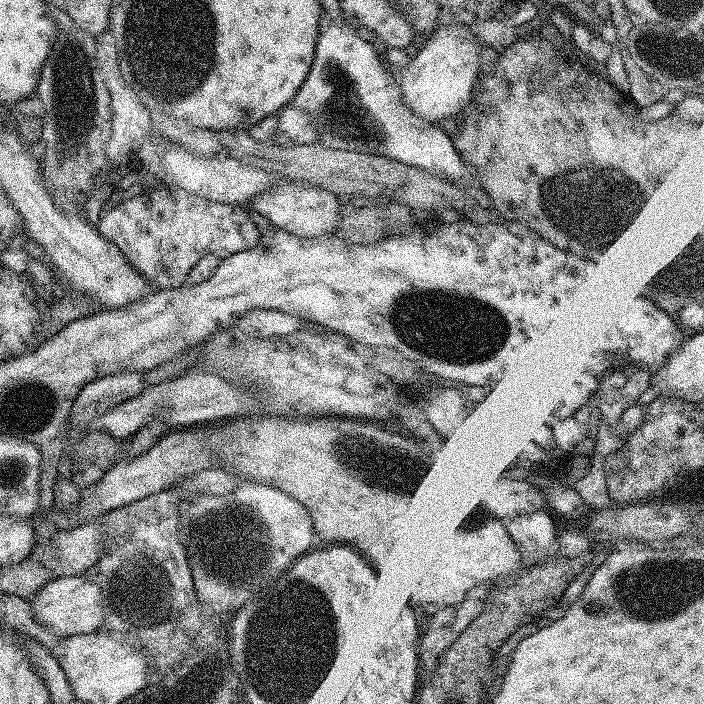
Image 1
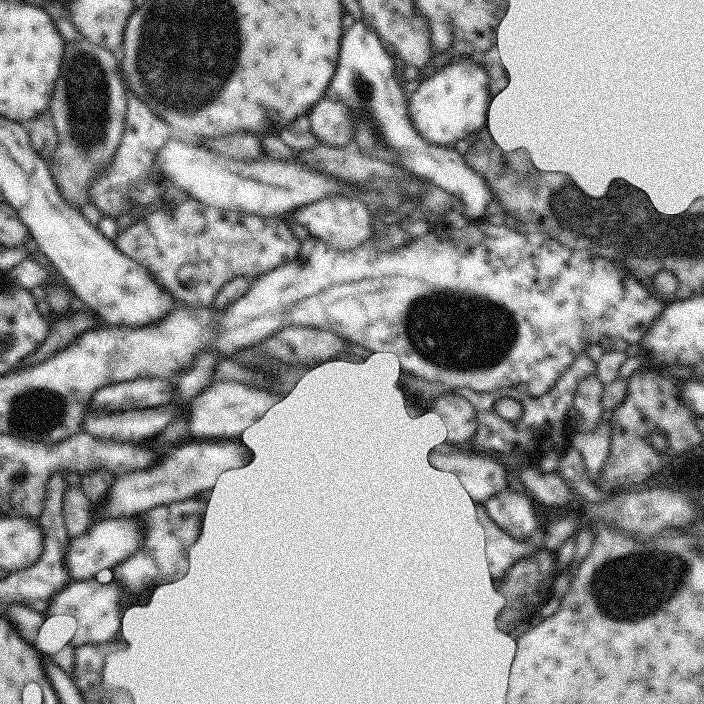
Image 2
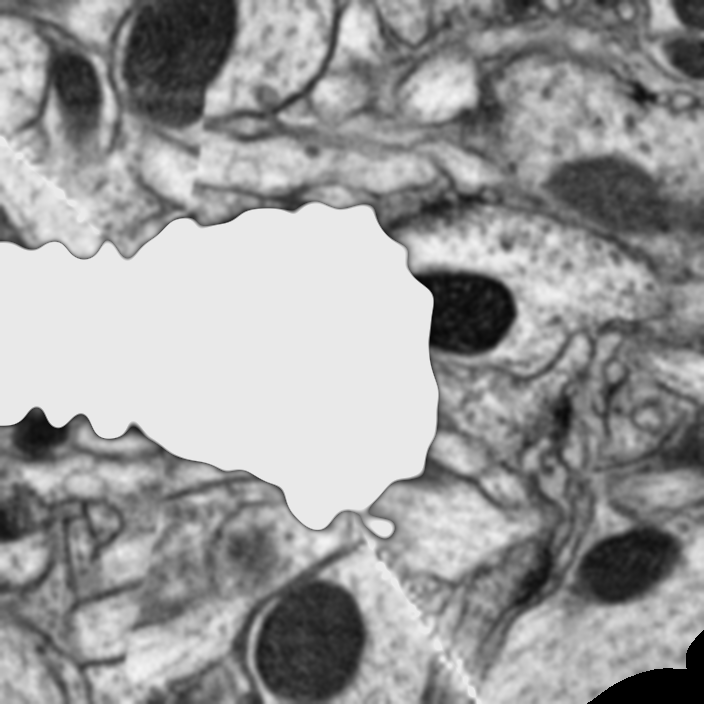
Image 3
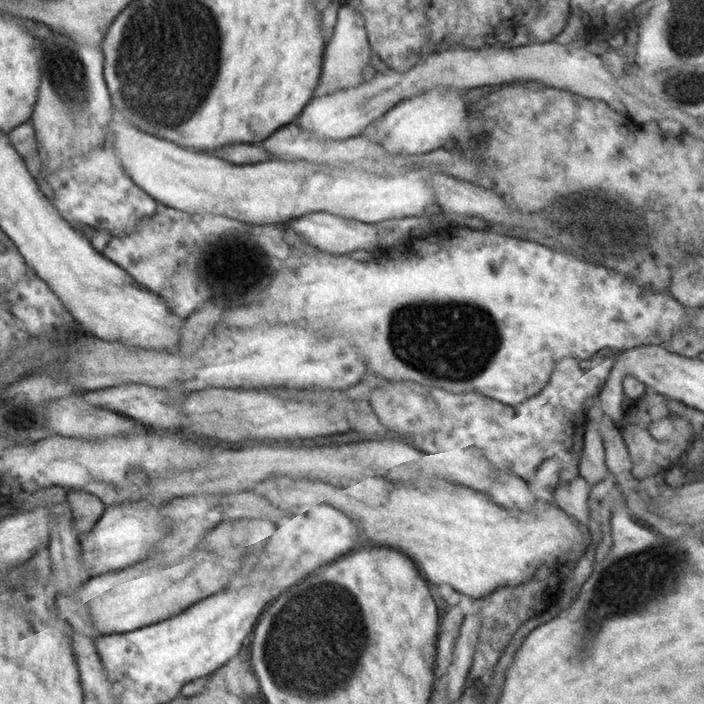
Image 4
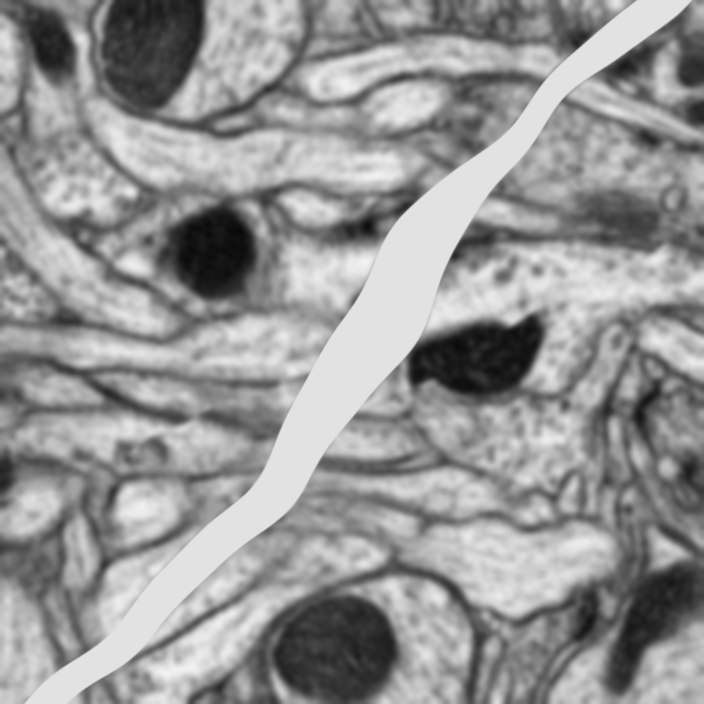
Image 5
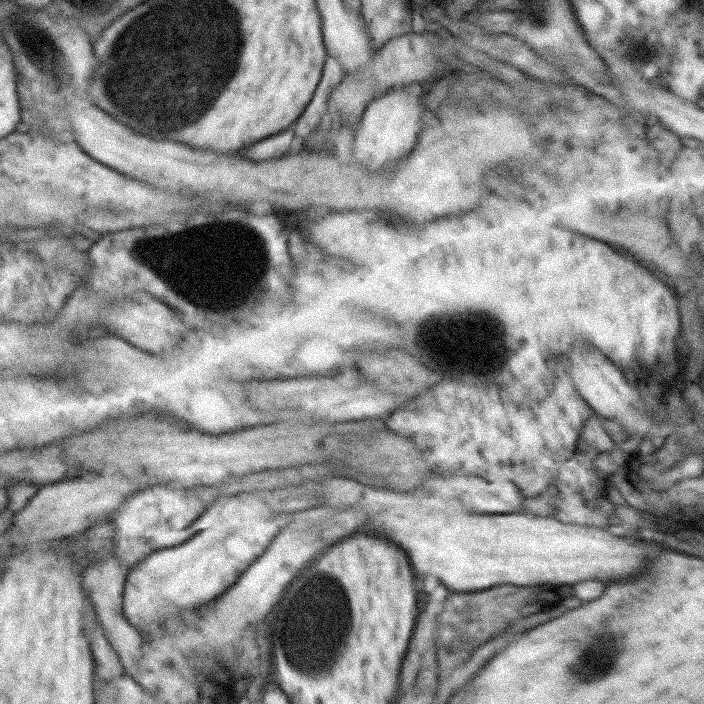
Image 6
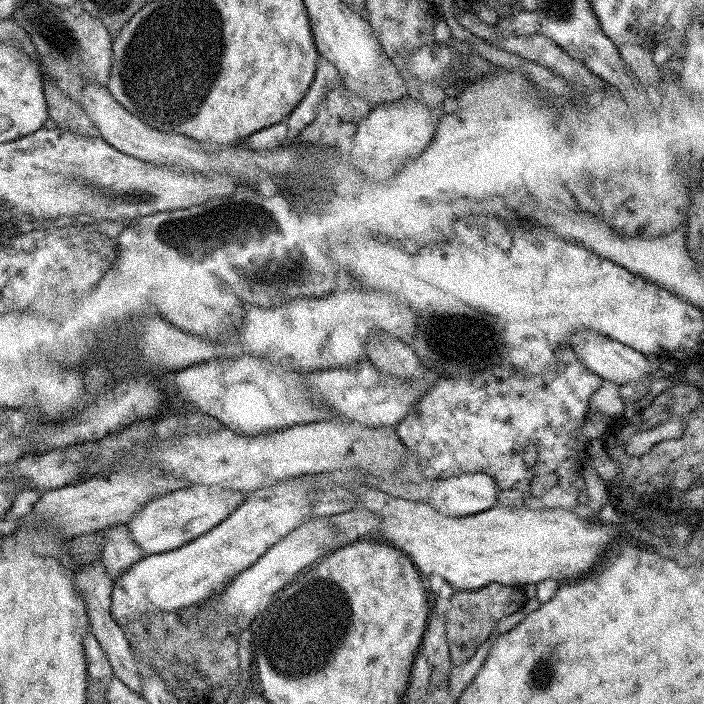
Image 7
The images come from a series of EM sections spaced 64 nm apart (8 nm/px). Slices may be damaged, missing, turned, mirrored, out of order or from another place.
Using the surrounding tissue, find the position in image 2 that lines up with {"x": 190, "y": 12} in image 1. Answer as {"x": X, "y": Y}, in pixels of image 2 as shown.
{"x": 213, "y": 12}

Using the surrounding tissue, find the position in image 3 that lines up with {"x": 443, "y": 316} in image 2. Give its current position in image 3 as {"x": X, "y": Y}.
{"x": 440, "y": 295}

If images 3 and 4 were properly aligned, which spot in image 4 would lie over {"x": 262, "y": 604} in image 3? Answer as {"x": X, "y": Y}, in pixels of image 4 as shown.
{"x": 270, "y": 604}

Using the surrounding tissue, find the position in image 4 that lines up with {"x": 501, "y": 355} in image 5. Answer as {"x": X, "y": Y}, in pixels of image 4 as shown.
{"x": 459, "y": 348}

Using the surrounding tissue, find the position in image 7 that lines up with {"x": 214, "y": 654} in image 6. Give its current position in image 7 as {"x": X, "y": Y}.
{"x": 193, "y": 661}

